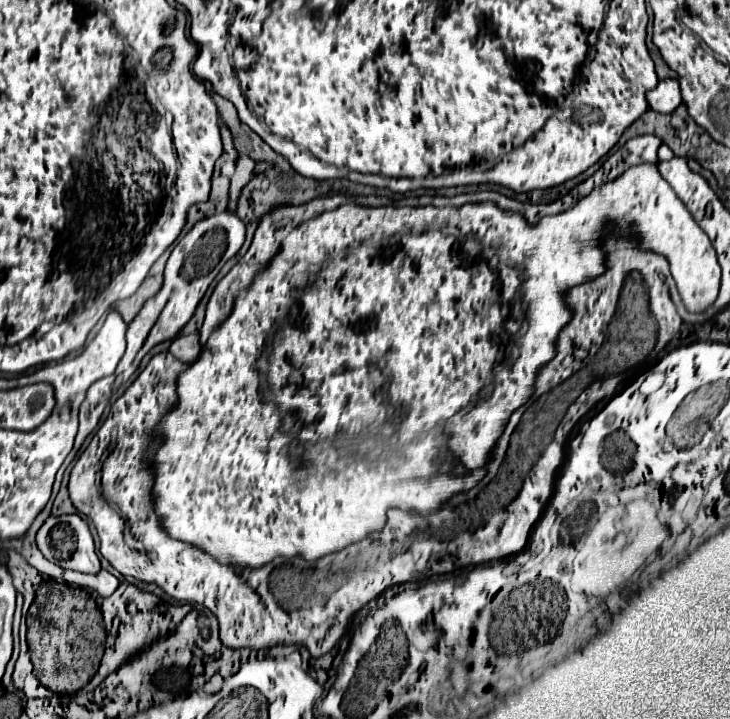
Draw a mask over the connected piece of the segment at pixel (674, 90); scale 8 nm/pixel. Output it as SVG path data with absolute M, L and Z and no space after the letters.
M664 79L664 81L660 81L658 87L648 91L648 103L650 103L650 107L654 111L672 113L682 103L678 79Z

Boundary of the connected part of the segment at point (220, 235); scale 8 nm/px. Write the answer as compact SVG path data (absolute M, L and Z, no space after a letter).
M218 213L212 217L206 217L202 221L198 221L192 231L188 231L180 243L174 247L168 263L166 263L166 271L164 271L164 283L162 289L150 297L144 307L140 309L140 313L134 317L134 321L128 325L128 333L126 333L126 341L128 341L128 349L122 357L122 361L118 363L118 369L114 373L114 377L124 377L130 379L132 373L138 369L142 357L148 353L148 337L150 333L156 329L158 317L162 313L166 313L166 339L174 339L176 333L190 321L190 317L196 311L196 305L200 303L200 299L204 297L206 289L210 287L210 283L214 281L214 277L218 275L218 271L222 269L222 265L232 259L238 249L244 243L244 223L238 219L236 213Z

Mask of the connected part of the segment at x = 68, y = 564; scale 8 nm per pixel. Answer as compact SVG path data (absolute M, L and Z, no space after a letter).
M52 515L40 527L40 531L36 535L36 543L38 543L38 549L42 551L42 555L48 561L58 563L64 569L90 573L90 575L96 575L102 569L100 567L100 559L96 555L96 549L94 549L94 539L90 535L90 529L88 529L86 521L82 521L78 515L60 515L60 517Z

